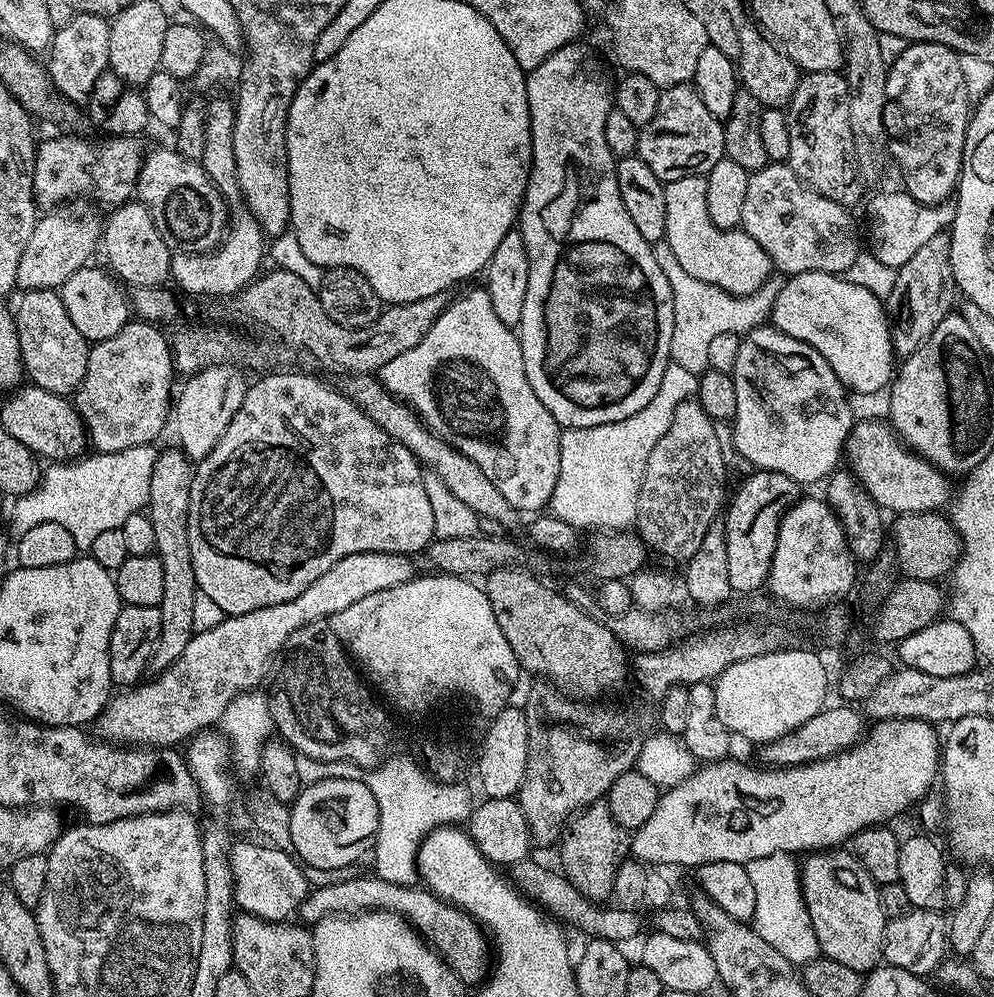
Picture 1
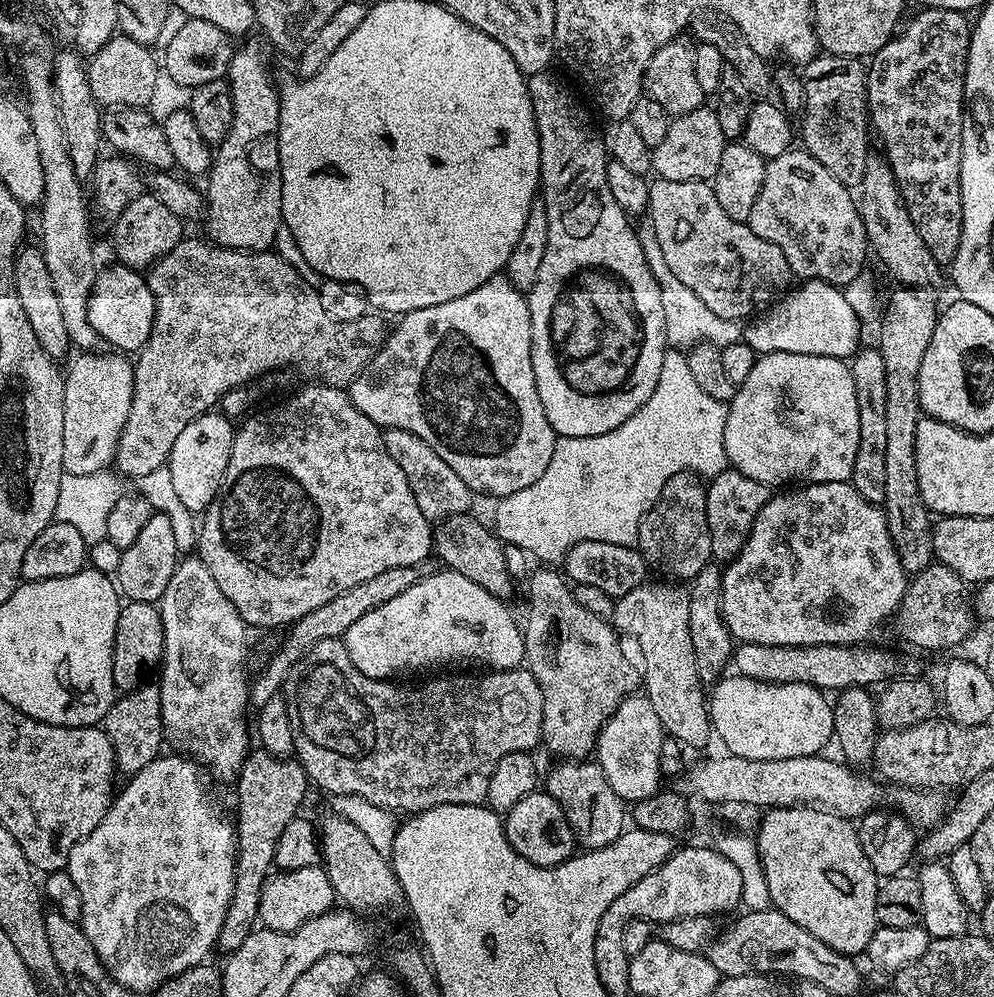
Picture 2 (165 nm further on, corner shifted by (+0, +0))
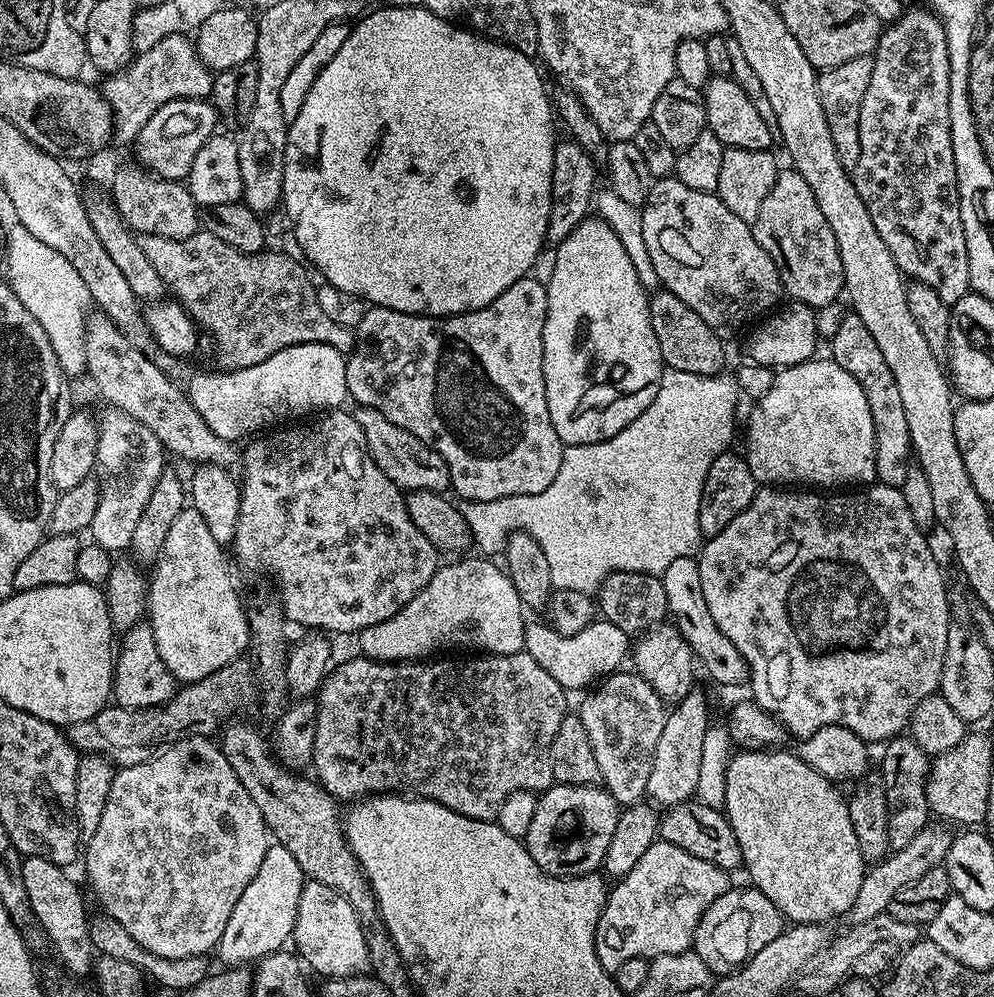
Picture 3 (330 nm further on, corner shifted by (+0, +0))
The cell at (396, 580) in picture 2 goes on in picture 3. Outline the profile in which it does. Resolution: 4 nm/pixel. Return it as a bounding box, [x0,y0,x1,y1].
[67,659,258,768]

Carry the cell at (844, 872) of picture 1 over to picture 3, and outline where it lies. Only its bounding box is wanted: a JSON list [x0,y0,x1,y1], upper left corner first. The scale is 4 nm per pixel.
[722,750,866,925]

